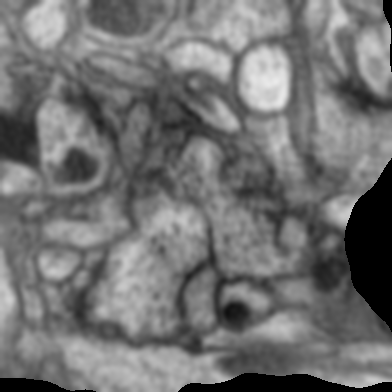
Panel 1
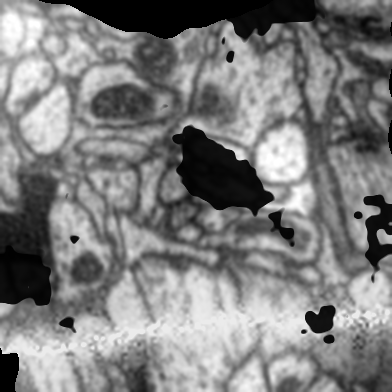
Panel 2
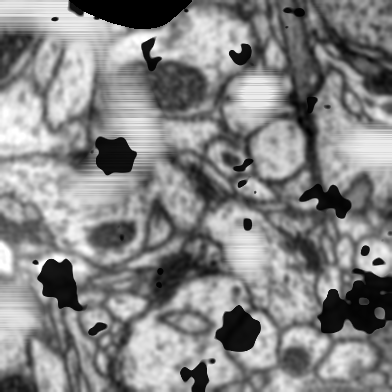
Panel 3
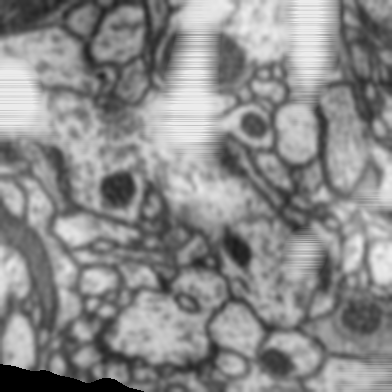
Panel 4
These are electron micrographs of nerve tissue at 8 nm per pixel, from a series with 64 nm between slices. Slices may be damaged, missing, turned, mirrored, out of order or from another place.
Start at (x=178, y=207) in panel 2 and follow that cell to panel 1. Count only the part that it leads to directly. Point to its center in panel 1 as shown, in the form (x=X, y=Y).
(x=175, y=186)

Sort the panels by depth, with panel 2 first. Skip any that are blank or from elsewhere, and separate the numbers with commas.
2, 1, 3, 4

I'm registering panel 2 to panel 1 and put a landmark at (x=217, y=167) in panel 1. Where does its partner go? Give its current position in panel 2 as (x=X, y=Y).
(x=232, y=228)

